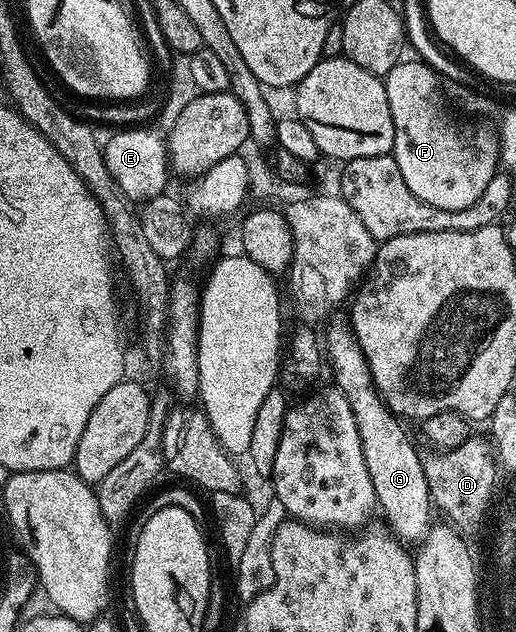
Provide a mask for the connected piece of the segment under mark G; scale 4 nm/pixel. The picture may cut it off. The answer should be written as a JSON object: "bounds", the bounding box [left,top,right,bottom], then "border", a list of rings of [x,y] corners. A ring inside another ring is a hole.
{"bounds":[324,316,432,543],"border":[[[334,316],[329,319],[326,328],[324,358],[327,363],[330,361],[330,370],[334,373],[333,385],[348,398],[356,418],[364,462],[368,467],[369,479],[372,480],[375,501],[386,516],[385,523],[400,542],[419,543],[426,537],[432,525],[432,503],[423,457],[419,456],[404,430],[405,425],[397,415],[391,413],[387,403],[376,390],[370,369],[364,360],[364,352],[352,332],[349,321],[345,317]]]}

